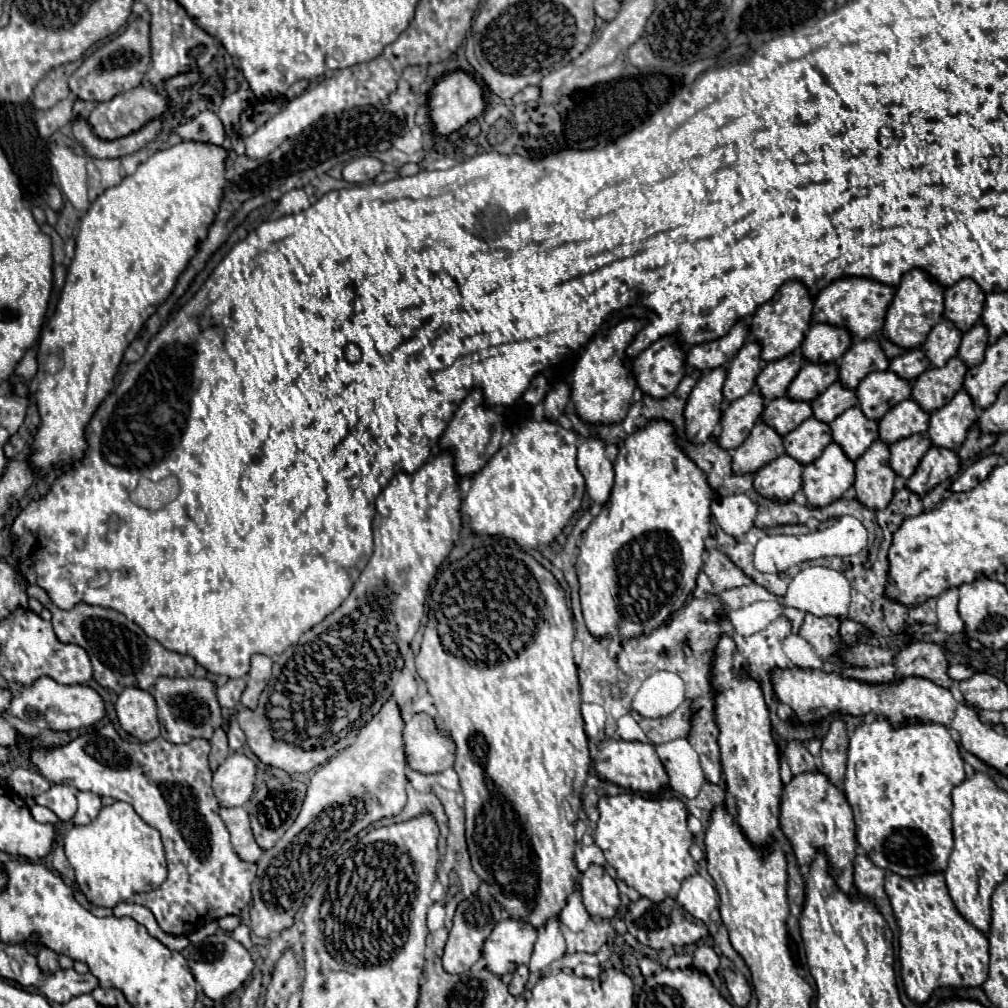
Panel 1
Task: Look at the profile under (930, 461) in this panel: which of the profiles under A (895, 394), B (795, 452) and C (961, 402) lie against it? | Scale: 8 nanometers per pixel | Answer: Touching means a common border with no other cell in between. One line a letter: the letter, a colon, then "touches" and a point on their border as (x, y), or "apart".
A: apart
B: apart
C: touches (944, 448)

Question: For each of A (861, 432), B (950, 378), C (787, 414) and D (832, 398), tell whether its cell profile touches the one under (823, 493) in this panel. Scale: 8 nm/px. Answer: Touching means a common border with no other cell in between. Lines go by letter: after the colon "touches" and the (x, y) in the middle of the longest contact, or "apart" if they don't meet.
A: touches (843, 451)
B: apart
C: apart
D: apart

